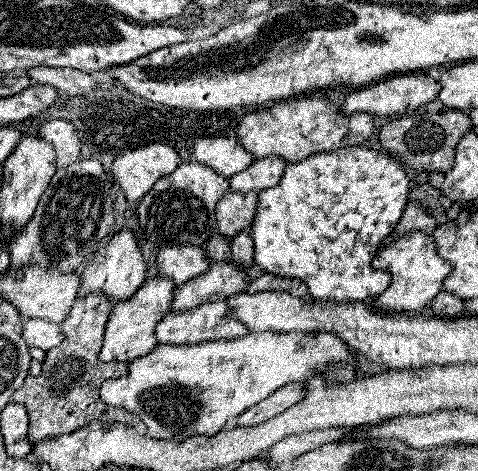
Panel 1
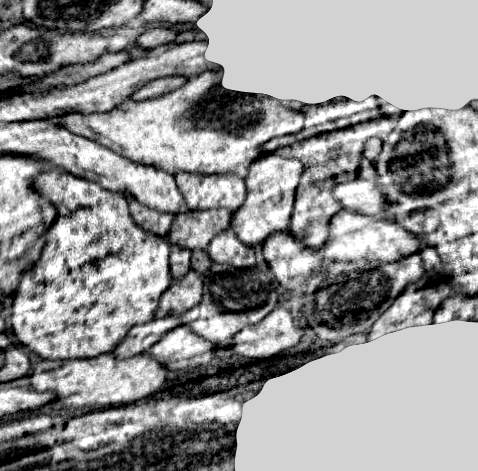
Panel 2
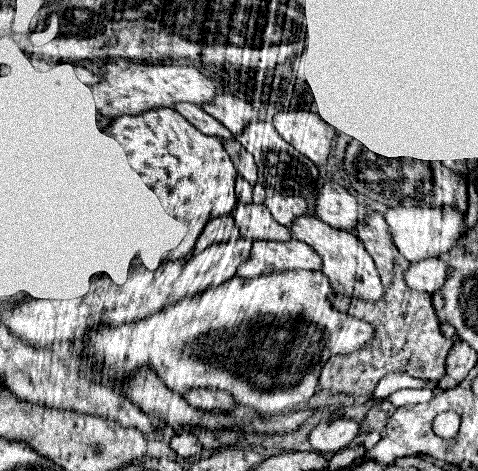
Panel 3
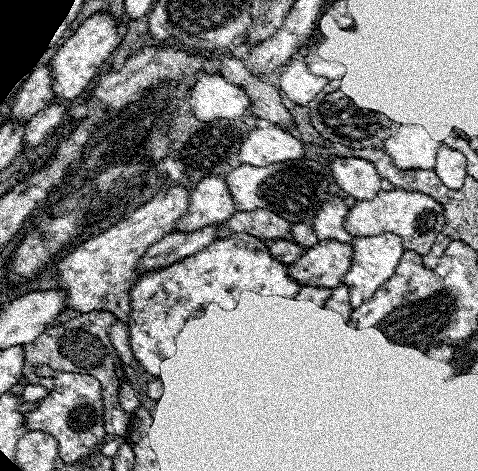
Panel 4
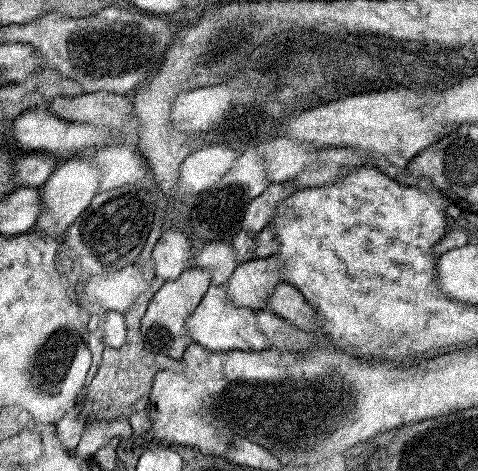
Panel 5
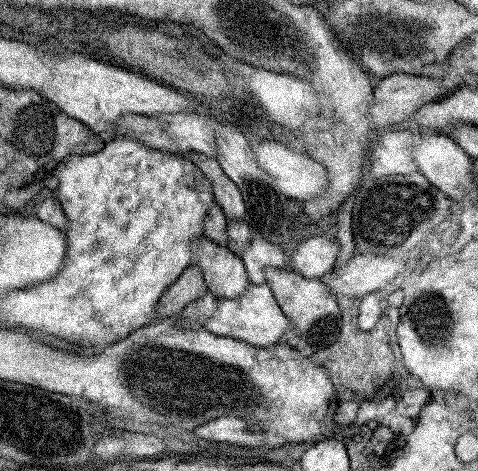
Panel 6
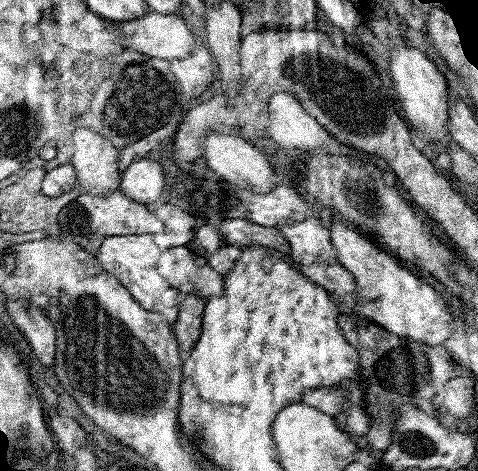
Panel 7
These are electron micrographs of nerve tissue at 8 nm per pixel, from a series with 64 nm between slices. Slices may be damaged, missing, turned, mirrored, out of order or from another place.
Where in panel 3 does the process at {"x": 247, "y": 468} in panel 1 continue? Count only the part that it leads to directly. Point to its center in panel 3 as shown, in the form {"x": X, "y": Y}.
{"x": 185, "y": 446}

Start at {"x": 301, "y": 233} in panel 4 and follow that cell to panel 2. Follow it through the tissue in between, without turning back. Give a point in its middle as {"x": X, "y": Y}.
{"x": 201, "y": 261}

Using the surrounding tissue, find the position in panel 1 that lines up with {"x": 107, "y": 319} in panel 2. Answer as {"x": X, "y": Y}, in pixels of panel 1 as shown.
{"x": 307, "y": 195}

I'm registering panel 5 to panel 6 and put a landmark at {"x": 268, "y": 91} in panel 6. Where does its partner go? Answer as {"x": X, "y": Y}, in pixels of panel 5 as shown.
{"x": 220, "y": 102}

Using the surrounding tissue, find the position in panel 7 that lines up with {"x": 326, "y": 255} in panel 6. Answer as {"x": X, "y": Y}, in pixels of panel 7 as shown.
{"x": 136, "y": 170}

